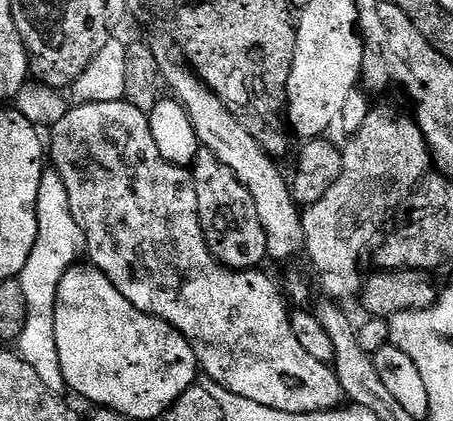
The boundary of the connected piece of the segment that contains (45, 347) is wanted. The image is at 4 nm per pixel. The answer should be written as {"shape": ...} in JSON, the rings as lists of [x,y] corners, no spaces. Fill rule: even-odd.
{"shape":[[[51,172],[51,262],[29,263],[29,275],[31,274],[31,282],[29,281],[29,321],[25,340],[18,343],[17,352],[23,357],[25,364],[29,364],[29,368],[33,368],[33,372],[37,372],[37,376],[41,376],[45,388],[49,388],[49,392],[54,394],[66,395],[68,393],[67,381],[61,372],[61,356],[57,356],[57,336],[55,335],[57,288],[61,284],[65,272],[84,257],[86,248],[85,236],[81,232],[77,220],[73,220],[73,212],[69,208],[69,192],[65,192],[65,180],[61,180],[59,174]]]}

